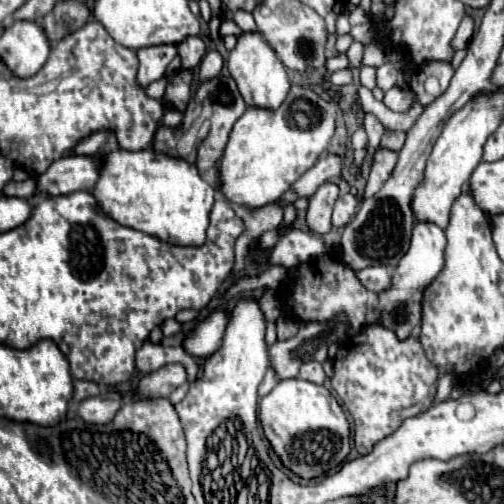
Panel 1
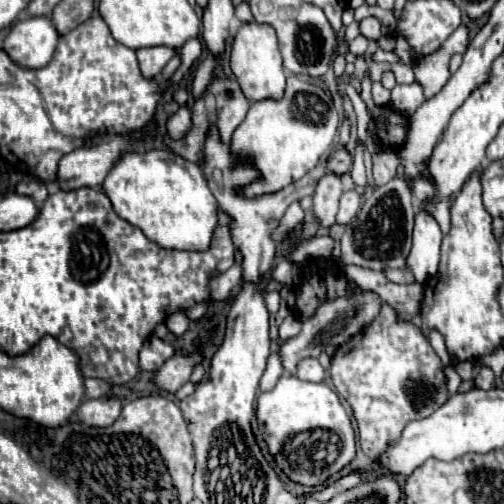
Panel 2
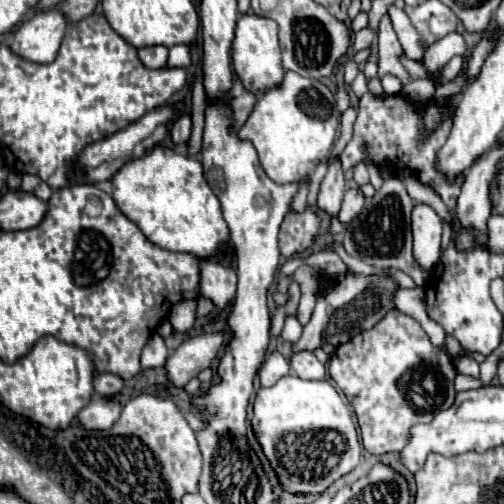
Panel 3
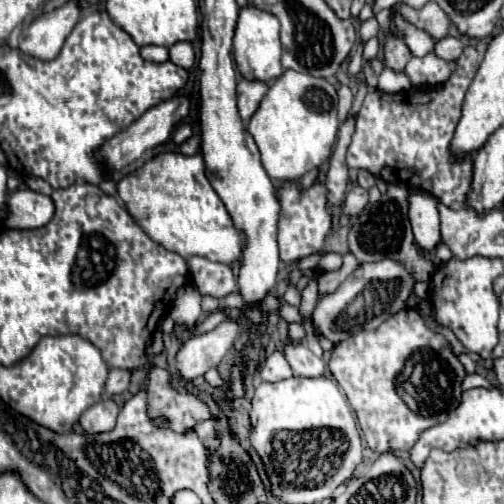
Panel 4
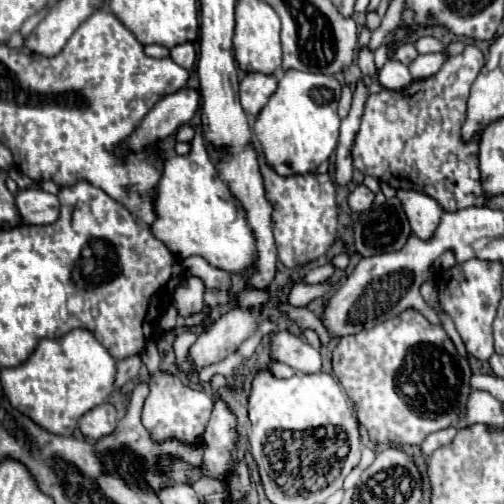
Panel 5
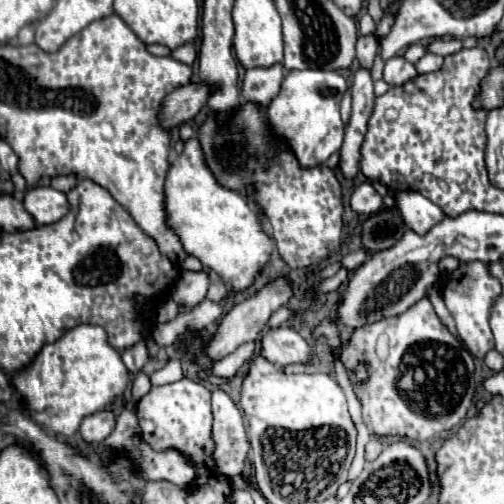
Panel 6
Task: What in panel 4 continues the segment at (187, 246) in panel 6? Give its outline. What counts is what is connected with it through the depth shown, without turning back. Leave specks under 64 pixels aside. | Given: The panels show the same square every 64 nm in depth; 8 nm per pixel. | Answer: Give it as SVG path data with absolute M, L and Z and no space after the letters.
M162 152L122 176L116 184L116 192L134 222L166 250L184 258L204 256L222 264L230 264L240 258L244 236L232 226L222 200L210 186L200 152L196 156Z

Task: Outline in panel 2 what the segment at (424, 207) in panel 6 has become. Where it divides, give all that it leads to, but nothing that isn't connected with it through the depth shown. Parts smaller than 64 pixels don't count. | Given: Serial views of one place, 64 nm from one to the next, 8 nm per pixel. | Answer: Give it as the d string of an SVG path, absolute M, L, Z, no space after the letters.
M424 210L416 214L416 226L412 236L412 250L406 258L406 268L418 284L424 284L438 272L442 246L442 230L432 216Z

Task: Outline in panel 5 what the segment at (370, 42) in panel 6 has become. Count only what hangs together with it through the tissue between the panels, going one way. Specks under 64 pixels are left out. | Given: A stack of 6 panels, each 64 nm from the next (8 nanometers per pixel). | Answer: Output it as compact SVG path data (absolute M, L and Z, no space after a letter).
M368 48L360 50L360 54L358 54L358 66L360 66L360 70L362 70L362 74L364 74L364 76L370 76L370 78L374 78L374 76L376 76L374 54L372 54Z

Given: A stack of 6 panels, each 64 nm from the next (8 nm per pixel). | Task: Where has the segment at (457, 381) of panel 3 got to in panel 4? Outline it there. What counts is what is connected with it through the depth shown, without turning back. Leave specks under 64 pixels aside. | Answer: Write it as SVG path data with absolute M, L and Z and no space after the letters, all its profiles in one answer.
M468 374L468 376L462 380L462 388L464 388L464 390L480 388L480 386L484 386L484 388L492 388L492 384L490 384L484 376L480 376L480 374Z

